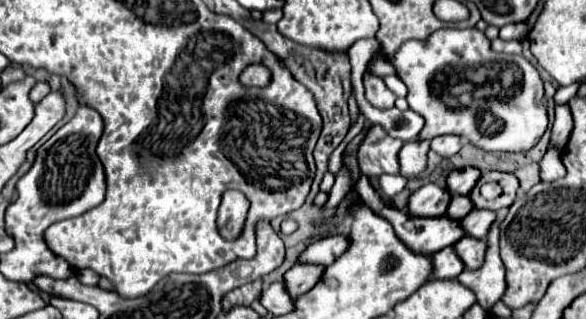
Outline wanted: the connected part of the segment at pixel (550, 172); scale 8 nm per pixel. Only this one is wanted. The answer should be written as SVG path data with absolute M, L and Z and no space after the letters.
M549 148L547 154L543 156L543 160L539 162L539 174L543 182L551 182L551 180L559 180L565 176L565 166L561 164L561 152Z

